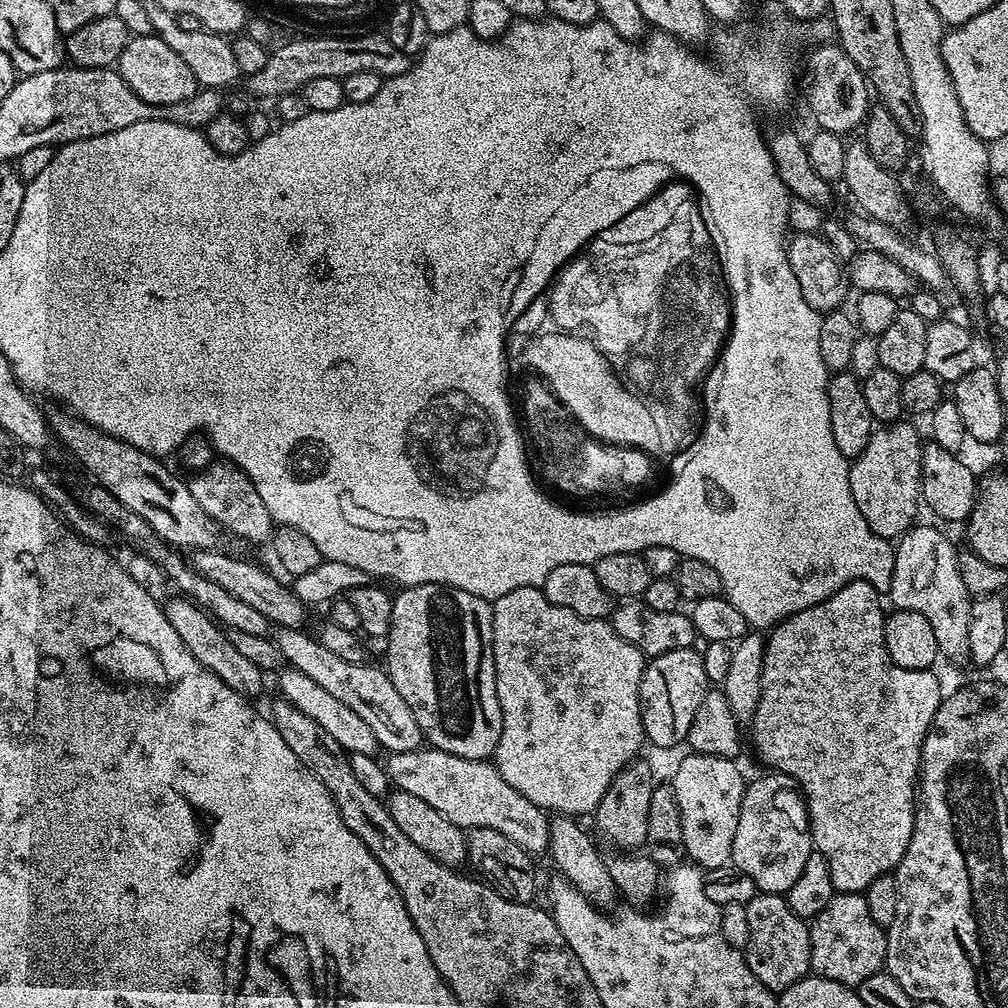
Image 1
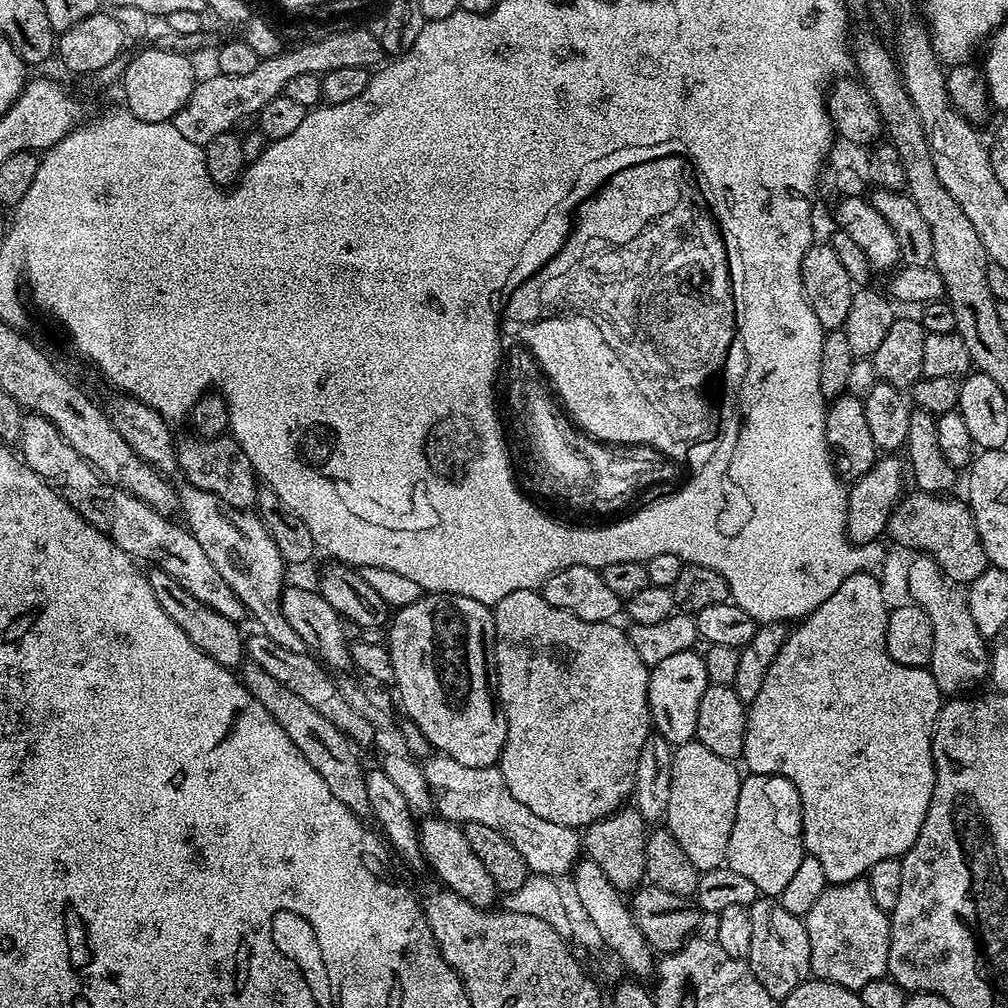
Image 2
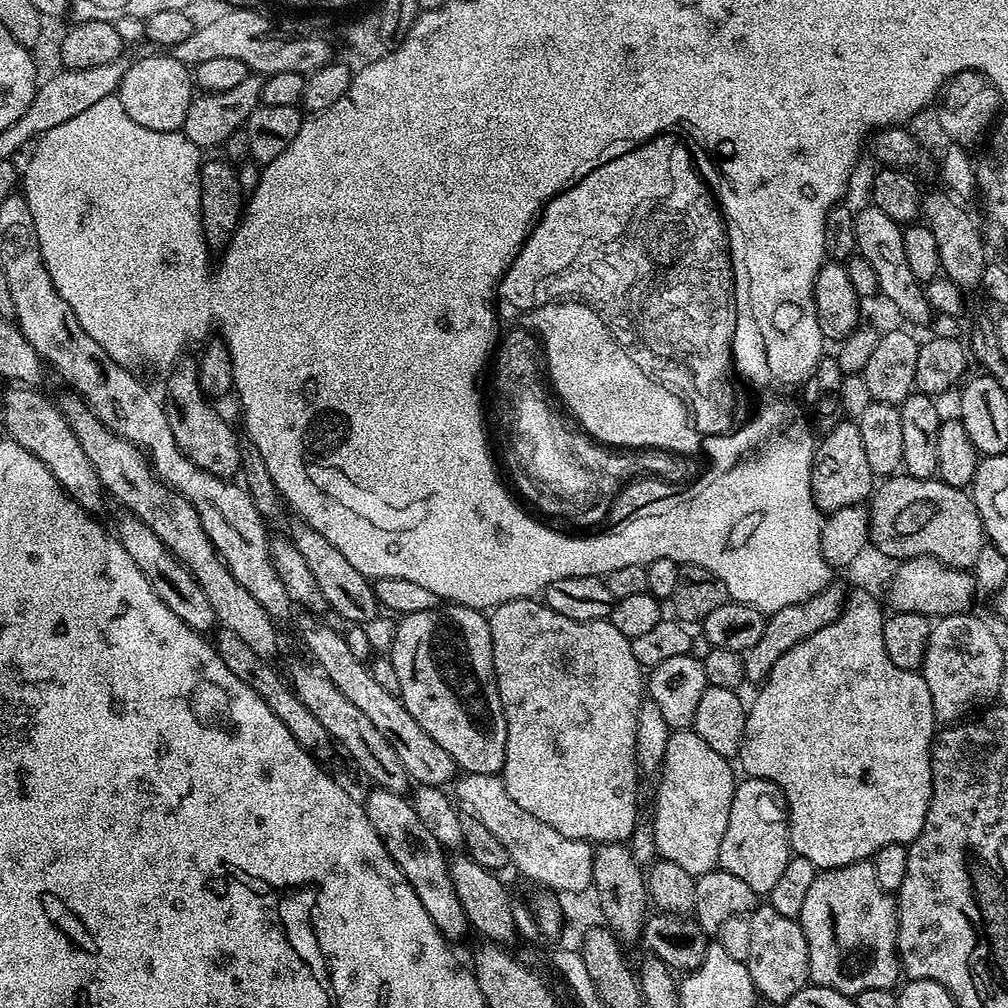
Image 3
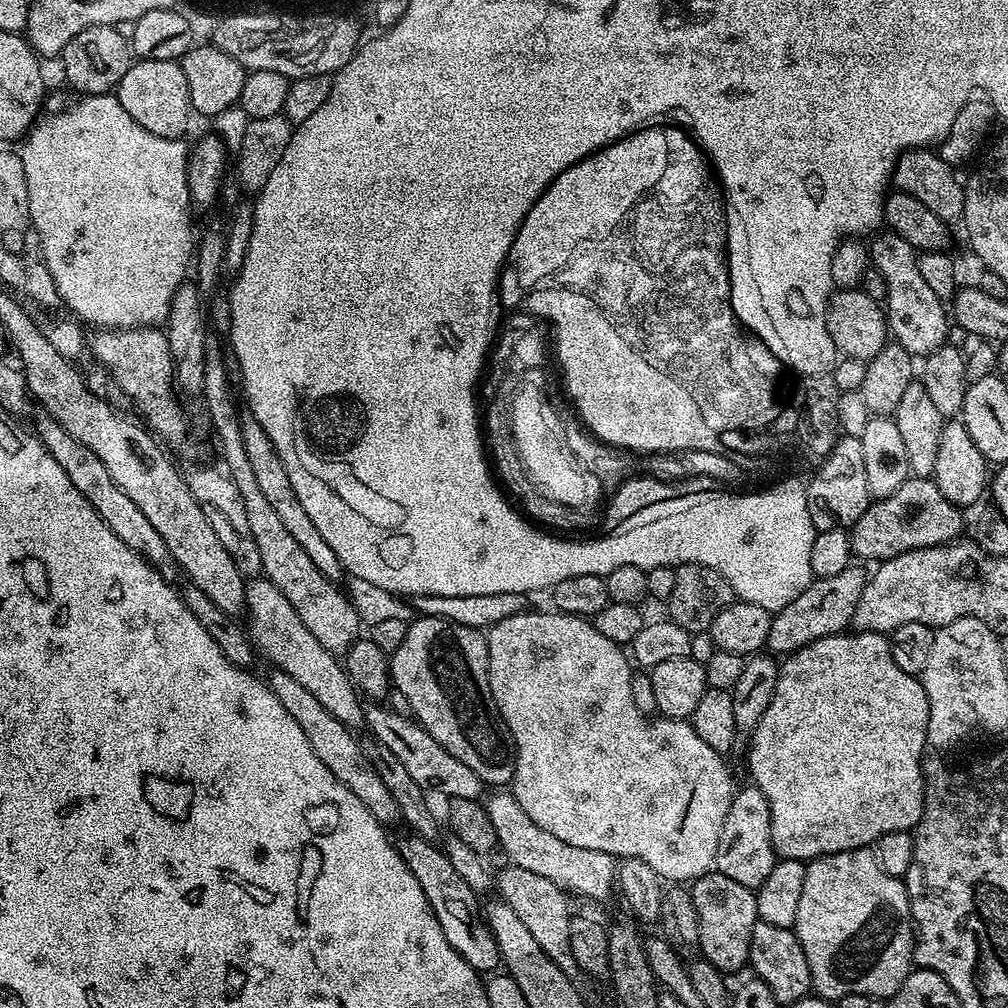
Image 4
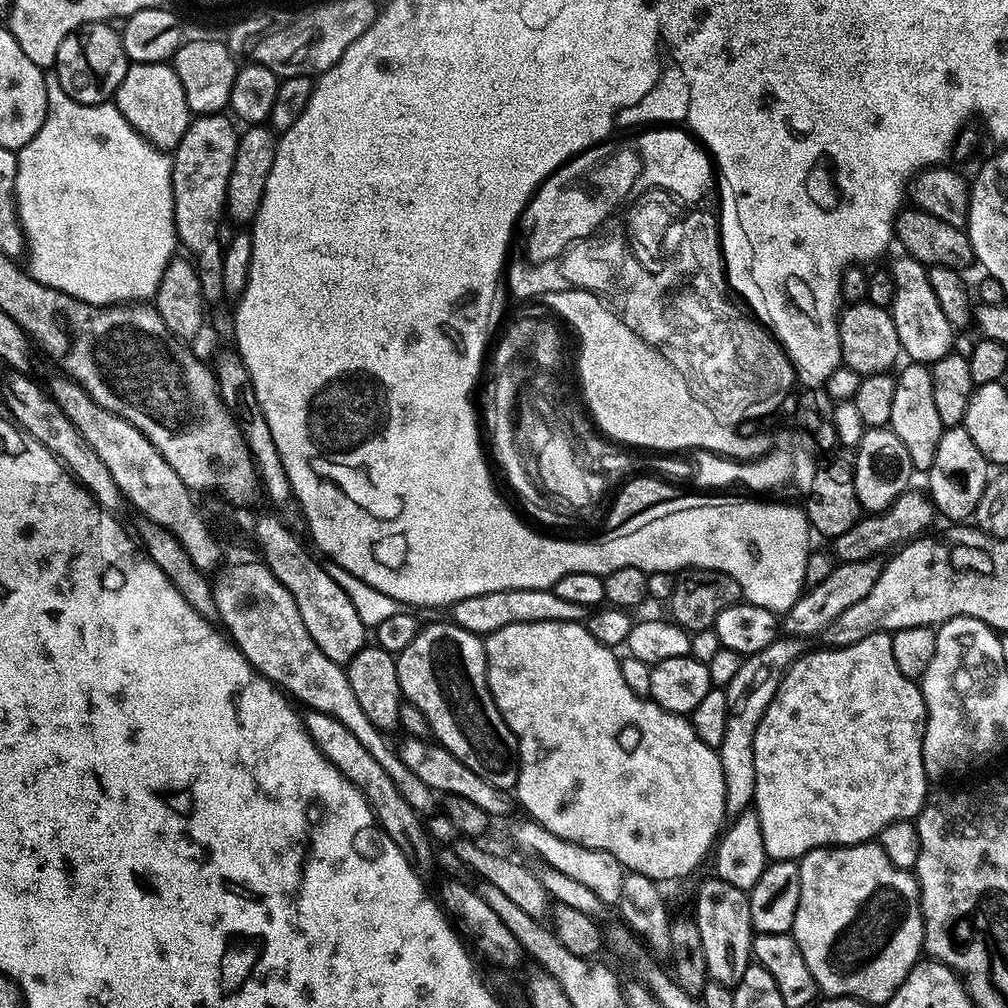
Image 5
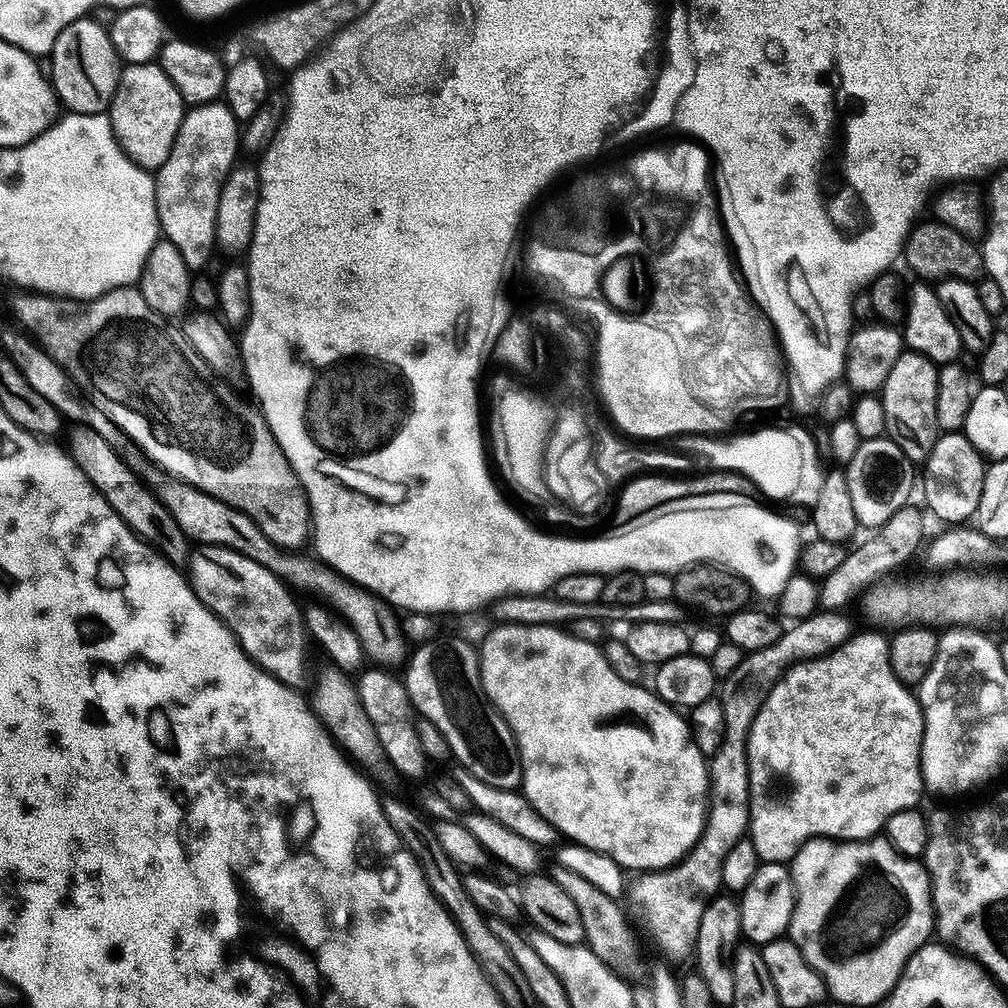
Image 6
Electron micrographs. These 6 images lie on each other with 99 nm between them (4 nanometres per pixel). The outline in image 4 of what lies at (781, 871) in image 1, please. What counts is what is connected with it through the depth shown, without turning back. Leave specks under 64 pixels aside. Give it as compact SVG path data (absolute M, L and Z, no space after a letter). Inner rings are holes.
M755 786L744 788L741 792L739 789L730 802L730 810L726 810L726 822L722 822L715 871L755 890L762 886L762 882L766 882L770 870L774 870L777 859L770 838L770 802L766 802L766 794L762 794L762 790Z

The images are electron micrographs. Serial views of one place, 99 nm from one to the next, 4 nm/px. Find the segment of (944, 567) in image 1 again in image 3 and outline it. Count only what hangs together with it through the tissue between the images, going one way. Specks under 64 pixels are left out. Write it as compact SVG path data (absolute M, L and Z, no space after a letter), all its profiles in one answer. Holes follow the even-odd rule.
M972 615L941 616L932 626L922 675L926 686L930 686L934 714L940 722L963 721L1000 695L1005 649L1000 648L999 638Z

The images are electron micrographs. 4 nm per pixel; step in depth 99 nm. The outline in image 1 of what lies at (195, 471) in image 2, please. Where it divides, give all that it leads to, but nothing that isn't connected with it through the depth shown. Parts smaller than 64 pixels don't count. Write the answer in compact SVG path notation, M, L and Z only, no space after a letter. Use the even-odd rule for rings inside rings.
M213 462L208 468L197 471L187 481L190 494L194 494L194 502L202 506L202 510L216 524L219 524L225 533L237 536L240 540L249 540L252 544L267 545L272 539L274 521L270 510L266 510L266 502L254 490L254 482L241 468L227 462Z

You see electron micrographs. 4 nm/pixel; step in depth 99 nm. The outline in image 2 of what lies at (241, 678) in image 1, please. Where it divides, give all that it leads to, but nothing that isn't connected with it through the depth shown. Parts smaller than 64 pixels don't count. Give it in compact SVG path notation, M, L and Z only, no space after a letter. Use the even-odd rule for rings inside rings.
M153 567L151 571L147 573L150 590L154 590L158 606L162 606L162 610L166 610L166 614L170 614L174 622L178 622L182 634L186 634L186 638L190 638L190 642L194 642L194 646L198 646L202 654L214 658L214 662L218 662L223 668L239 669L246 653L245 637L240 636L239 630L236 629L239 628L237 621L222 618L222 614L210 610L210 606L198 602L198 598L194 598L190 590L182 590L182 586L178 586L178 582L174 582L174 578L170 578L170 574L166 574L162 569Z

